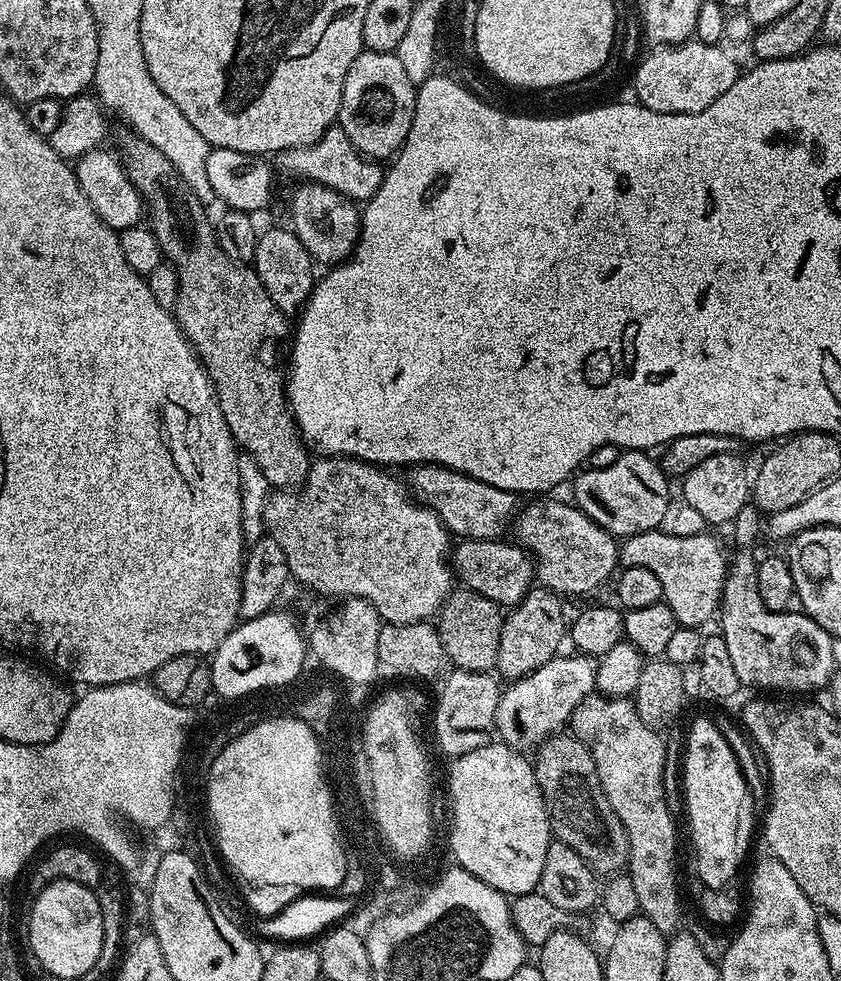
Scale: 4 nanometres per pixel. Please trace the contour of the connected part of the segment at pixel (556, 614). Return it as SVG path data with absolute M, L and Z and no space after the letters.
M532 586L527 596L504 616L496 668L501 677L505 676L505 681L520 680L561 651L560 639L566 636L566 620L564 624L564 608L560 600L561 597L549 588Z

